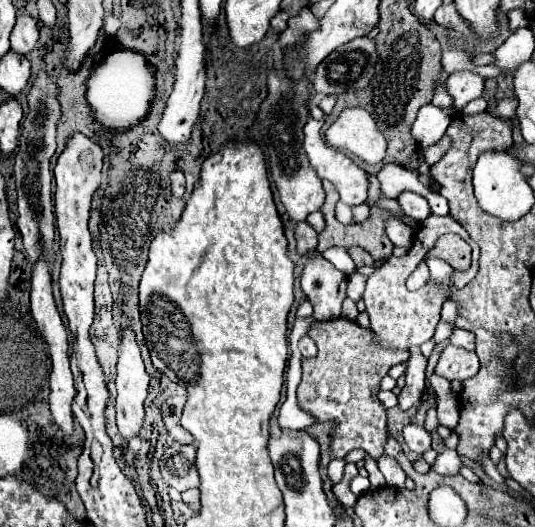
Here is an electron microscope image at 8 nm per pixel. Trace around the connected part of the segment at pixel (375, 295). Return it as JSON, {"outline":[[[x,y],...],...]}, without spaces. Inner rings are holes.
{"outline":[[[428,216],[422,224],[420,224],[420,230],[414,234],[414,246],[408,254],[396,258],[396,256],[390,256],[390,260],[380,266],[370,278],[368,278],[368,284],[366,284],[366,290],[364,290],[364,304],[366,304],[366,312],[370,316],[370,330],[372,330],[372,336],[376,338],[376,342],[384,348],[396,348],[396,350],[410,350],[414,346],[422,346],[424,342],[428,342],[432,336],[434,336],[434,330],[436,330],[436,324],[440,322],[440,308],[444,304],[444,294],[438,290],[438,288],[424,288],[424,290],[418,290],[418,292],[410,292],[406,288],[406,278],[416,270],[416,266],[420,262],[428,262],[428,266],[434,272],[434,276],[438,278],[444,278],[444,280],[452,280],[452,284],[456,284],[456,288],[462,288],[466,286],[468,282],[472,282],[472,278],[478,274],[478,246],[476,242],[472,242],[470,234],[450,216]],[[444,234],[458,234],[462,236],[470,246],[472,246],[472,266],[468,272],[454,272],[446,262],[442,260],[432,260],[432,258],[426,258],[428,252],[434,248],[434,244],[438,242],[440,236]]]}

